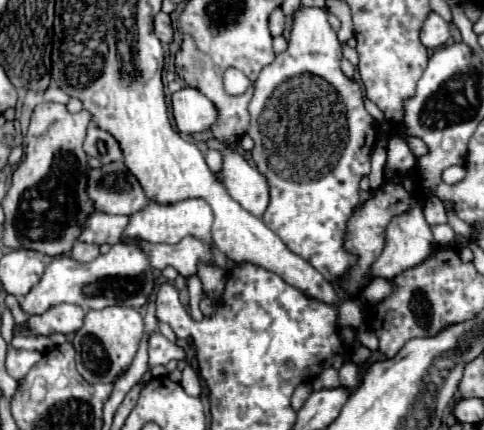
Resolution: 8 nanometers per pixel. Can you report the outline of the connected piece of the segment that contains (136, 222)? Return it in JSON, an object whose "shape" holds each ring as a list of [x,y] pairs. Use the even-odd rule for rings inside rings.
{"shape":[[[186,199],[186,201],[170,203],[170,205],[152,203],[146,209],[130,215],[130,223],[128,223],[128,227],[126,227],[124,233],[132,235],[132,237],[138,237],[138,239],[144,239],[144,241],[150,241],[150,243],[178,243],[180,239],[184,239],[188,235],[198,237],[198,241],[206,241],[206,245],[210,245],[210,249],[214,253],[216,265],[220,265],[222,269],[232,269],[234,263],[222,251],[218,251],[216,245],[212,243],[212,237],[210,237],[212,221],[214,221],[212,209],[202,199]]]}

